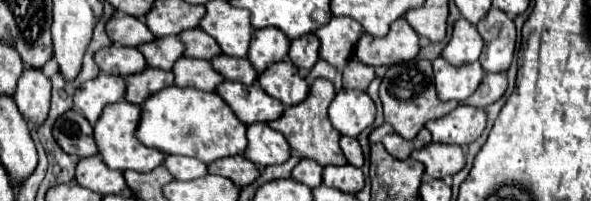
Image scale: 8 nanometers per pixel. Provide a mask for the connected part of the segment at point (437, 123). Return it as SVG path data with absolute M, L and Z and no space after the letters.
M458 106L450 114L426 122L434 142L442 144L470 144L486 126L486 114L482 108Z

